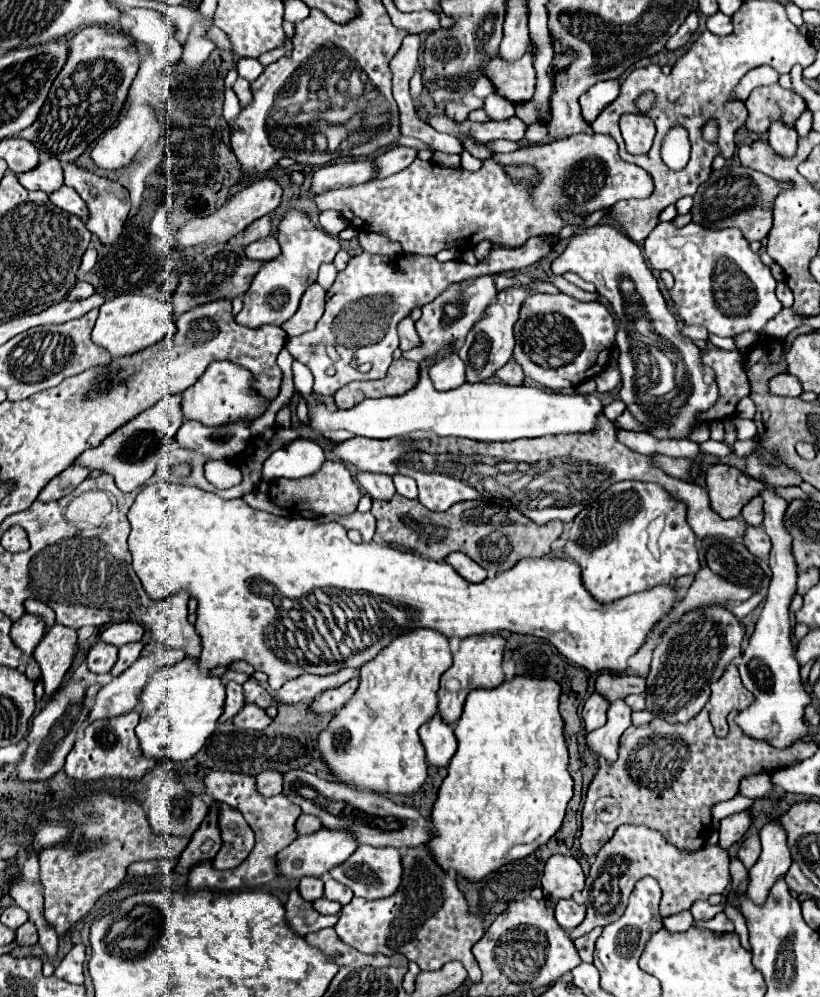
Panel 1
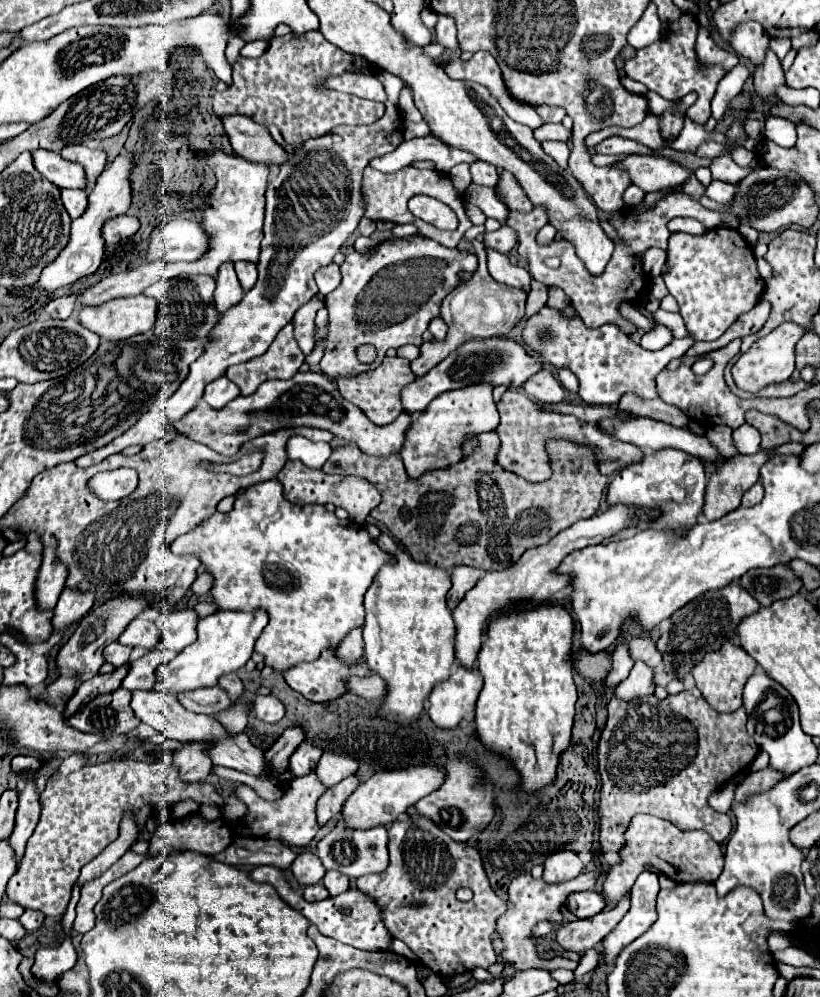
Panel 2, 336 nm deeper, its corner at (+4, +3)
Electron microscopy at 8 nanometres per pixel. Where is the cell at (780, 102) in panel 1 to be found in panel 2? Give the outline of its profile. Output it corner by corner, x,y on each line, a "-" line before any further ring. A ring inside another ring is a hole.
748,22
748,24
740,24
736,28
736,32
732,34
730,46
736,50
736,54
740,54
742,58
750,60
754,66
764,62
766,50
768,50
768,34
764,32
764,28
758,22

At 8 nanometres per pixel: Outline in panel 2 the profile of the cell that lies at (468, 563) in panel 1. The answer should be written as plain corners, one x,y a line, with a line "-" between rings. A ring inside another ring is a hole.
456,566
452,568
452,574
450,574
450,580
452,580
452,588
448,590
448,606
450,610
456,608
456,604
464,598
464,594
480,580
482,576
482,570
476,570
472,566

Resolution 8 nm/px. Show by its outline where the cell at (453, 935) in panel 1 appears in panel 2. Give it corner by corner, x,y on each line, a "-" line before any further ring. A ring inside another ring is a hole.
420,816
398,818
390,828
390,866
382,874
370,874
356,880
356,886
382,910
382,920
394,938
406,942
406,946
418,956
418,960
438,976
454,976
472,972
474,968
490,968
498,958
492,948
492,932
496,918
506,910
506,902
500,900
488,884
482,868
482,860
476,848
466,842
448,838
434,822
-
456,888
470,888
474,898
470,902
456,900

